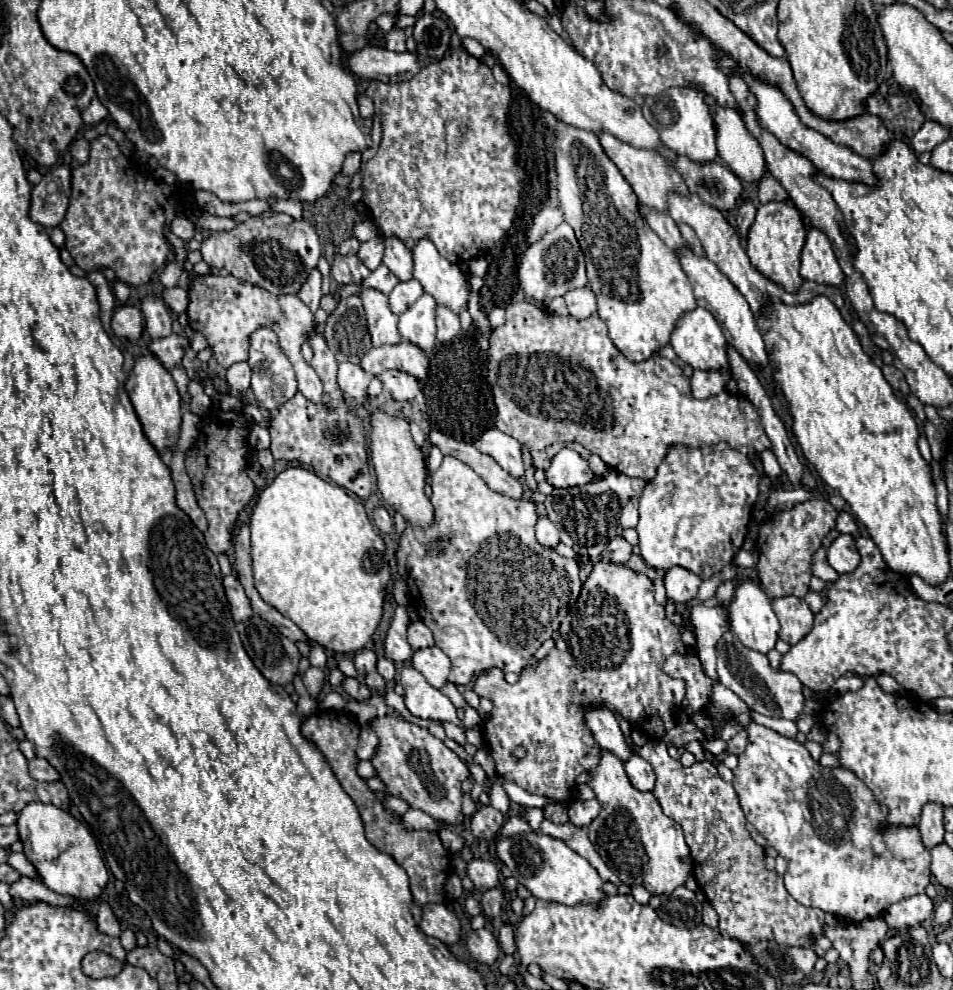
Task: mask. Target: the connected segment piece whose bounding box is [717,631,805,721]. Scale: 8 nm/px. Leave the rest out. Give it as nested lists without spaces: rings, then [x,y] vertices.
[[[727,631],[717,645],[717,675],[725,687],[729,687],[753,711],[759,711],[761,715],[797,721],[797,717],[803,713],[805,695],[801,681],[793,673],[773,669],[763,653],[745,647],[731,631]]]

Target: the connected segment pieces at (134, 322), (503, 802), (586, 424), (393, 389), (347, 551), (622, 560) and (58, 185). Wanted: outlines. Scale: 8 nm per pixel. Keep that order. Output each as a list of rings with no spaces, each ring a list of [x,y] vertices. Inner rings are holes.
[[[119,307],[113,311],[111,329],[115,337],[135,341],[143,333],[143,315],[137,307]]]
[[[497,783],[491,785],[489,799],[491,799],[491,805],[497,807],[501,813],[507,813],[507,811],[509,811],[509,803],[511,803],[511,801],[509,801],[509,797],[507,797],[507,793],[503,791],[501,785],[497,785]]]
[[[527,301],[507,305],[505,325],[491,333],[487,371],[487,381],[491,383],[497,407],[495,427],[515,437],[519,443],[525,443],[531,449],[533,465],[539,469],[547,469],[549,465],[545,447],[551,443],[581,443],[591,453],[597,453],[609,467],[643,481],[655,477],[659,463],[667,455],[667,447],[673,443],[703,447],[725,441],[733,449],[745,451],[751,461],[755,461],[765,447],[771,447],[765,431],[761,431],[757,409],[749,399],[743,395],[739,397],[739,393],[721,393],[703,401],[695,399],[691,395],[689,377],[683,375],[679,365],[659,353],[653,353],[641,363],[631,363],[611,343],[605,321],[597,315],[593,315],[593,319],[577,321],[571,315],[553,315]]]
[[[383,371],[377,377],[383,383],[383,395],[397,401],[411,401],[421,391],[419,379],[405,371]]]
[[[287,467],[259,495],[249,527],[253,581],[261,599],[275,607],[283,617],[291,619],[309,639],[325,649],[337,653],[359,651],[381,621],[385,585],[391,579],[385,543],[371,525],[361,501],[309,469]]]
[[[617,535],[617,537],[613,537],[613,539],[609,541],[605,553],[607,553],[607,557],[609,557],[613,563],[625,565],[625,563],[629,561],[629,557],[631,557],[631,545],[629,545],[621,535]]]
[[[55,165],[31,191],[29,215],[45,229],[53,229],[65,217],[71,195],[71,167]]]

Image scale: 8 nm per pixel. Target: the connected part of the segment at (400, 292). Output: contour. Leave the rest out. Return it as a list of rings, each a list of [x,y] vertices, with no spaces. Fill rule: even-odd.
[[[417,279],[403,281],[389,293],[389,307],[393,313],[399,315],[405,309],[409,309],[421,295],[423,295],[423,287],[417,283]]]

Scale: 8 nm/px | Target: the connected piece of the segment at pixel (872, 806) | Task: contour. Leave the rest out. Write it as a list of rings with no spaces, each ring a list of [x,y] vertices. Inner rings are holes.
[[[751,723],[747,727],[747,733],[749,733],[749,743],[745,747],[745,751],[739,755],[739,767],[735,769],[735,777],[733,777],[733,787],[739,795],[739,801],[741,801],[741,807],[743,807],[743,813],[747,817],[747,821],[767,839],[767,843],[787,861],[787,873],[785,873],[785,889],[801,903],[801,905],[807,905],[807,907],[819,907],[821,911],[825,913],[833,913],[835,917],[843,919],[843,921],[849,921],[851,923],[859,923],[859,921],[865,921],[865,919],[873,919],[873,917],[881,917],[881,913],[887,911],[889,905],[905,899],[905,897],[911,897],[915,893],[925,893],[925,887],[929,885],[929,879],[931,879],[931,871],[929,871],[929,851],[927,847],[923,845],[921,841],[921,833],[917,827],[895,827],[895,825],[881,825],[883,821],[887,821],[887,807],[879,805],[871,793],[871,789],[857,779],[857,775],[853,775],[853,771],[849,769],[843,769],[843,767],[823,767],[819,765],[819,761],[815,761],[815,771],[813,771],[813,757],[809,755],[809,751],[797,743],[795,739],[789,739],[789,737],[783,737],[767,727],[761,727],[757,723]],[[853,829],[859,829],[859,831],[865,831],[865,833],[839,833],[839,831],[851,831]]]

